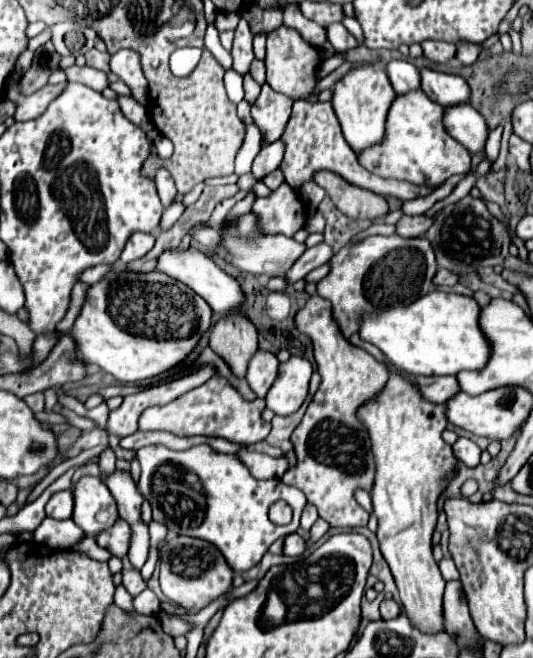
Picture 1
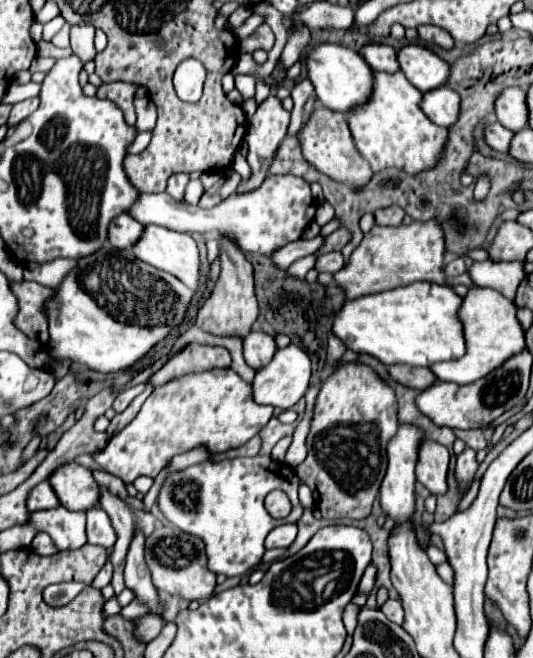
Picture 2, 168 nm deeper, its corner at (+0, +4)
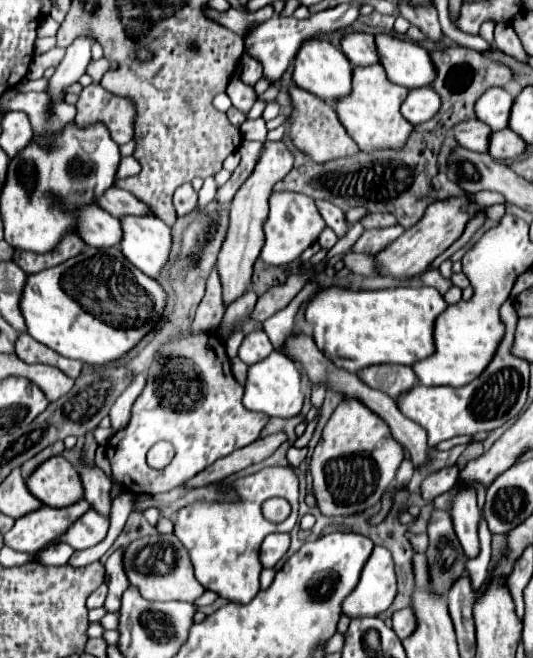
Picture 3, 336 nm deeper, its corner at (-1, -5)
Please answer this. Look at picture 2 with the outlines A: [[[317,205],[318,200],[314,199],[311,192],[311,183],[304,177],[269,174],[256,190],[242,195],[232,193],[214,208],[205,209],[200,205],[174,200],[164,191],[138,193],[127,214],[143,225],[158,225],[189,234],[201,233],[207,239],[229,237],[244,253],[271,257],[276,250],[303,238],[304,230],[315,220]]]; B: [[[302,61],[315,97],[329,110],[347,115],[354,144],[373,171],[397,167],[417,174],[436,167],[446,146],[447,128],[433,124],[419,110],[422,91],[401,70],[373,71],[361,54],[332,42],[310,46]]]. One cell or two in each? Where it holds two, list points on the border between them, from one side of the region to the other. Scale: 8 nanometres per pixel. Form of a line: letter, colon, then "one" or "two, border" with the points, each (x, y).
A: one
B: two, border (373, 71), (369, 95), (363, 101), (355, 104), (347, 114)

